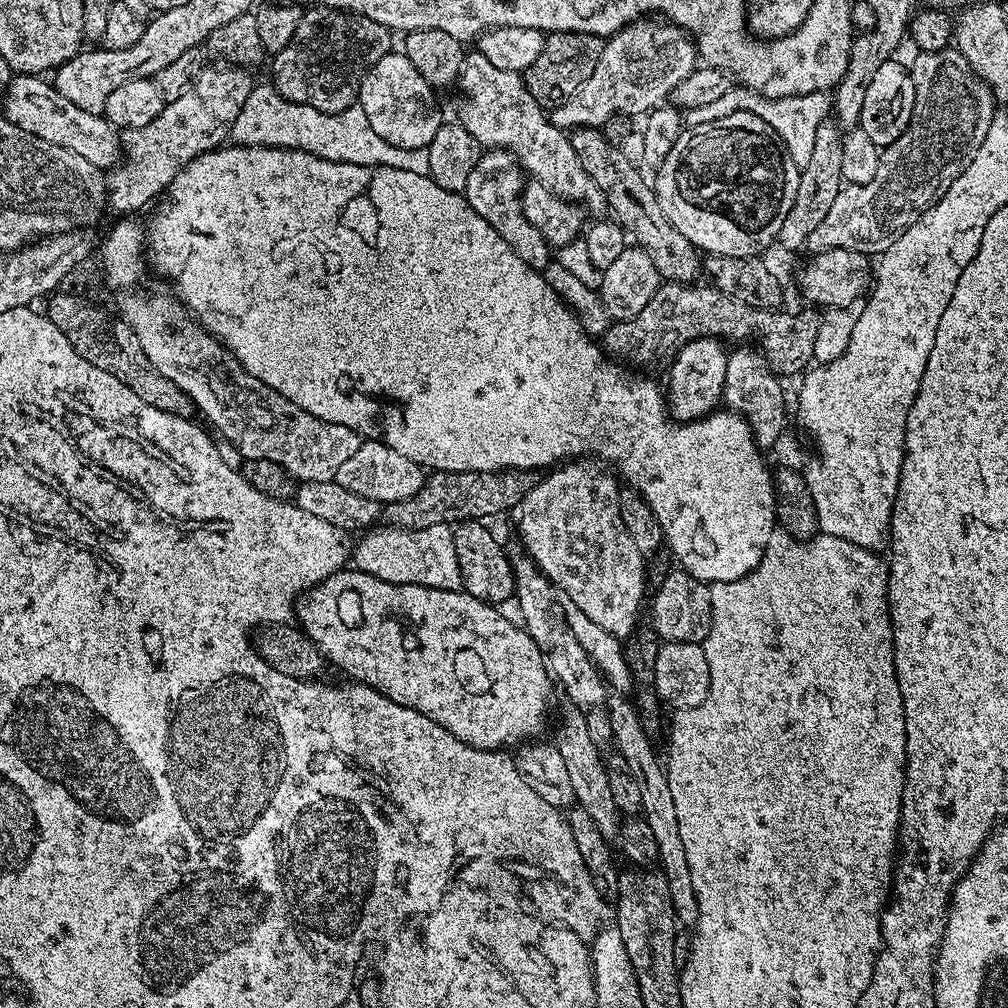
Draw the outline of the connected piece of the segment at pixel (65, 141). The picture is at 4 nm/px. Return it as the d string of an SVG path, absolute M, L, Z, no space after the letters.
M16 74L7 88L3 89L3 119L9 120L18 130L26 130L26 134L34 134L34 138L42 138L42 142L50 142L54 146L62 146L66 150L74 150L81 158L86 158L97 170L107 170L117 163L122 152L122 136L113 128L103 115L86 110L78 110L70 98L66 98L56 89L55 83L48 84L40 74Z

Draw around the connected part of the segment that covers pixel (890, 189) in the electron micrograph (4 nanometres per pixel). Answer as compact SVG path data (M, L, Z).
M952 46L938 50L937 53L920 52L917 57L917 60L910 64L914 82L914 110L910 114L910 122L906 122L906 130L902 130L902 134L898 134L894 142L880 149L878 171L874 178L870 178L870 182L845 183L841 187L826 218L822 218L822 223L814 229L814 234L810 234L812 244L807 248L809 253L815 254L835 248L865 254L886 251L926 209L932 208L947 194L954 178L958 178L971 162L974 150L982 146L982 138L986 138L986 130L990 130L994 115L994 97L969 68L968 58L963 57Z

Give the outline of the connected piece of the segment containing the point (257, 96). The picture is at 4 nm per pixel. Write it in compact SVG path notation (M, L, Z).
M264 82L264 84L257 83L250 95L246 98L246 102L240 108L239 114L234 118L232 127L230 129L230 136L235 143L245 144L246 146L266 146L267 148L297 148L303 152L309 152L312 156L315 156L318 161L327 162L329 165L334 165L338 162L350 162L351 164L357 164L358 166L366 166L369 168L393 168L394 170L410 170L414 174L428 175L428 154L425 149L399 149L396 146L392 146L380 138L378 134L374 132L372 126L370 126L370 119L367 118L362 108L359 106L353 106L347 108L344 112L323 112L322 110L314 110L314 106L306 106L305 104L295 104L290 102L286 98L282 98L282 94L278 94L278 90L272 87L271 83Z

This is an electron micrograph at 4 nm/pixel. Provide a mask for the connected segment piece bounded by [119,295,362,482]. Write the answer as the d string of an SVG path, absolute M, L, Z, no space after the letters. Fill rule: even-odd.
M171 295L169 296L124 296L120 300L119 315L127 324L132 325L132 332L138 338L138 346L142 346L142 354L146 354L146 358L150 358L154 370L158 370L158 374L162 374L162 378L170 378L170 382L174 382L174 386L178 386L178 390L182 390L187 394L192 399L195 411L197 413L204 412L205 418L241 452L241 457L244 460L262 458L266 462L278 462L278 466L285 468L289 476L300 482L326 482L327 480L335 480L338 466L342 466L342 462L347 462L358 451L358 446L362 442L359 434L354 430L350 430L350 426L338 426L330 422L322 422L318 418L306 414L304 410L298 406L294 406L294 402L282 398L282 394L278 394L274 390L270 390L270 386L258 382L258 378L254 378L248 372L244 371L244 367L229 354L227 348L216 337L209 336L208 332L200 327L195 319L190 318L188 309L180 303L179 299L173 298Z

